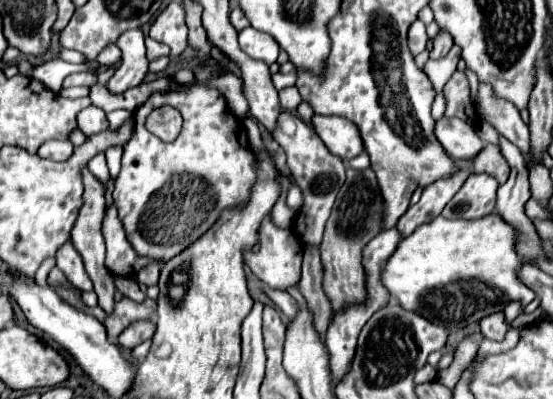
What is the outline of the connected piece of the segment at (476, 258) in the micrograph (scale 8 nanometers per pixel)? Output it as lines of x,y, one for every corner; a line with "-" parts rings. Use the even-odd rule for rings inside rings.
489,214
479,220
447,220
437,216
399,242
397,250
387,258
385,268
381,268
381,284
397,298
401,308
413,310
437,326
455,330
503,310
511,300
521,300
523,306
529,304
535,294
517,278
517,268
521,264
523,262
515,252
515,230
499,214

